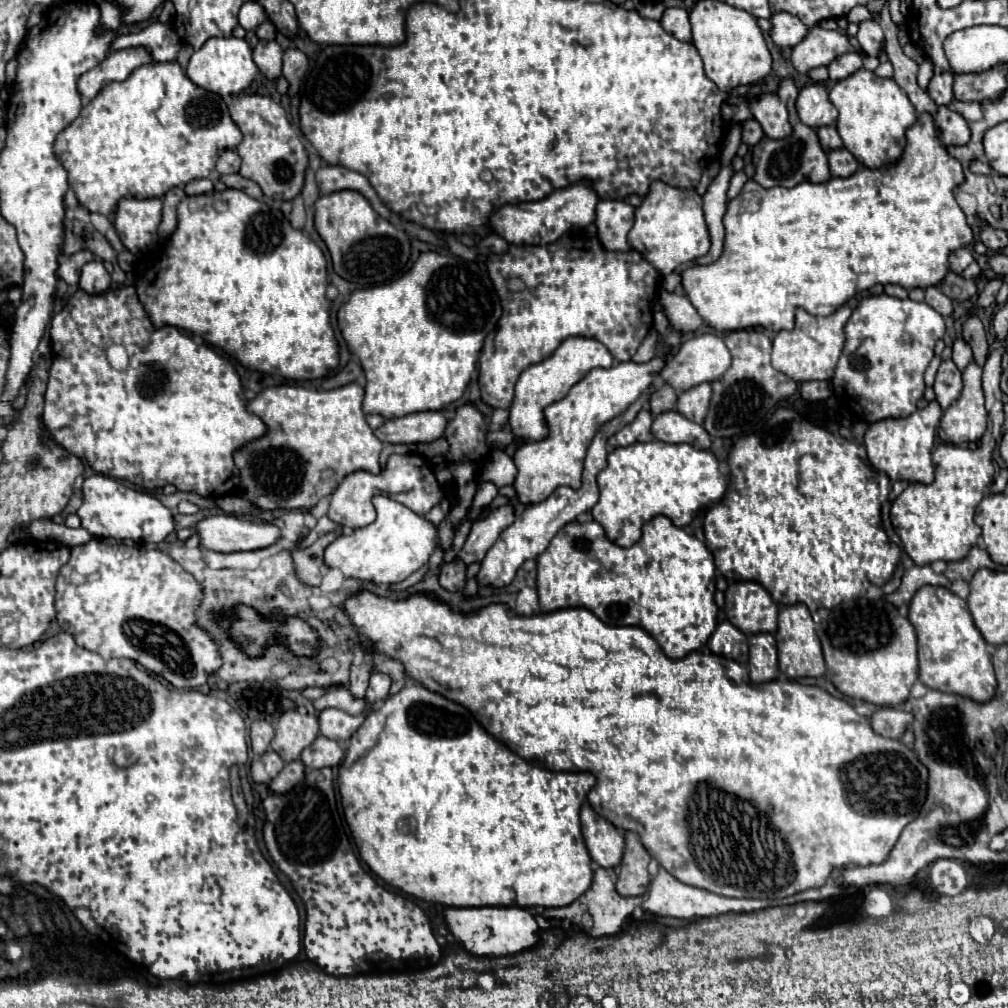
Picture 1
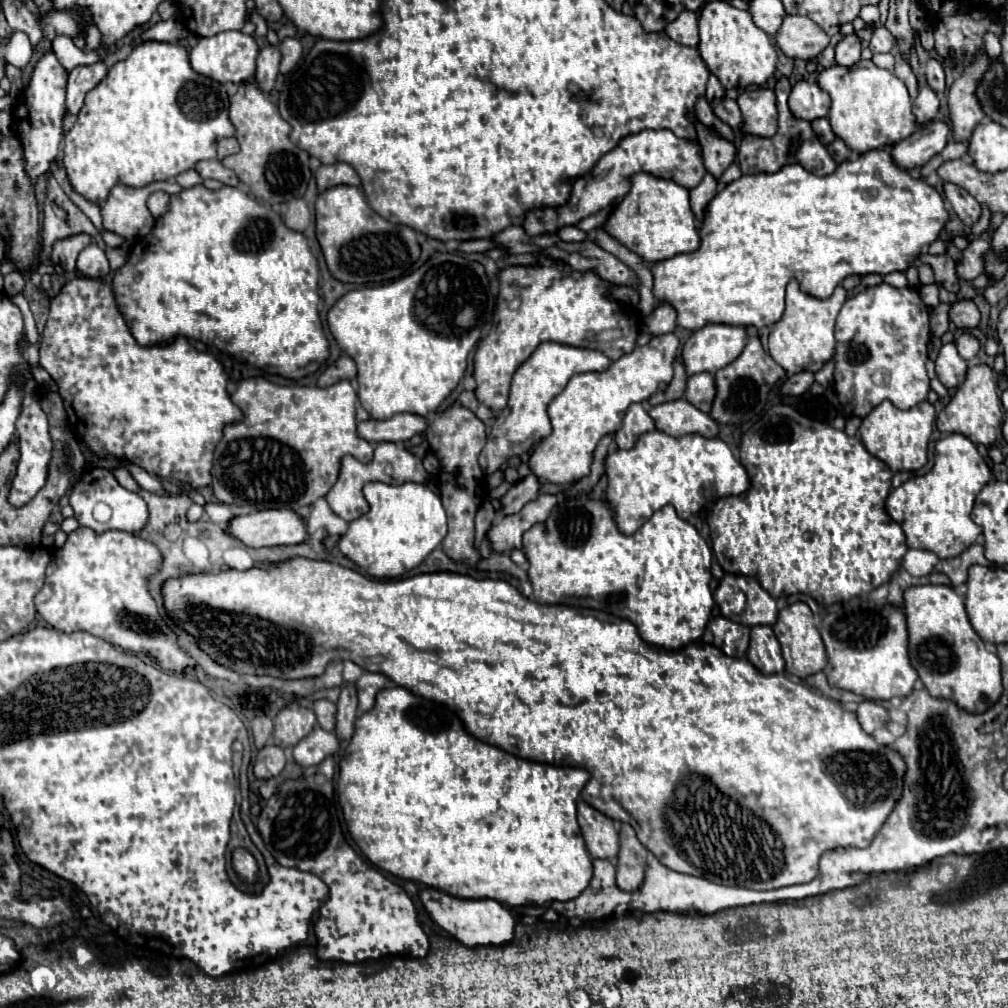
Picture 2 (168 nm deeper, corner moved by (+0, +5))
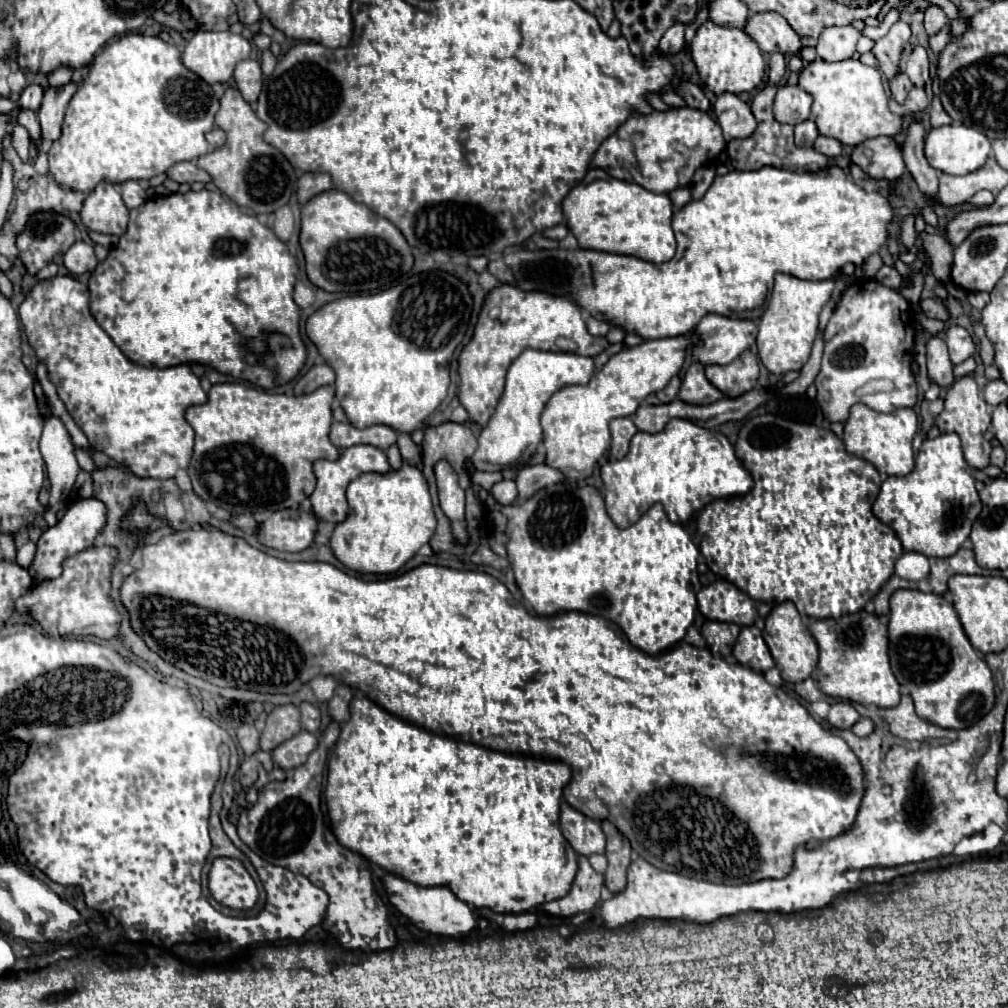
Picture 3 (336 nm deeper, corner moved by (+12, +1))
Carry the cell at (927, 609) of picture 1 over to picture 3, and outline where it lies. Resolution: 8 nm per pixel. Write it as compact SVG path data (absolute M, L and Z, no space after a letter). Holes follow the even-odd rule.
M896 590L890 598L888 622L888 656L896 680L910 690L916 714L940 728L962 730L982 720L994 706L994 680L981 652L970 646L968 636L960 624L954 606L938 594L924 594L920 590Z

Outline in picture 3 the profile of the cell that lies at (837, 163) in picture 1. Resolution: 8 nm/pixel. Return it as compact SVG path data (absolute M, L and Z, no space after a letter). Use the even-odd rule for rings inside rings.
M818 136L816 142L814 142L814 148L820 150L822 154L826 154L828 158L834 158L834 156L840 154L842 144L836 138L830 138L830 136Z

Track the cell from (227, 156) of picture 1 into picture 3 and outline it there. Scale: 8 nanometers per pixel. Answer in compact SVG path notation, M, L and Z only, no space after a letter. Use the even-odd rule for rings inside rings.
M214 126L214 128L206 134L206 140L210 142L212 148L220 148L220 146L226 142L226 134L224 134L224 130L220 130L218 126Z

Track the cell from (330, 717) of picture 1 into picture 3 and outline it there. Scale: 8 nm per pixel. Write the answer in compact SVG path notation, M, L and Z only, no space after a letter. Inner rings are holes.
M302 702L300 712L302 712L302 718L300 718L302 728L312 732L312 734L318 732L318 728L320 728L320 710L310 702Z

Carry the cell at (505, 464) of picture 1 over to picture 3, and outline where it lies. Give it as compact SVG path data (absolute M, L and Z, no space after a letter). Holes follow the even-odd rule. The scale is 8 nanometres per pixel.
M502 480L498 484L494 484L494 488L490 490L490 494L494 496L494 500L502 506L514 504L518 498L518 490L516 490L516 482L514 480Z

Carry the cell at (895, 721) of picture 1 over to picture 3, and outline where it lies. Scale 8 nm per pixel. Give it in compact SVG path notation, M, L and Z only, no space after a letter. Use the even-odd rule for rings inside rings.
M838 702L838 704L834 704L834 706L830 708L826 720L828 720L830 726L840 728L840 730L846 730L846 728L850 728L858 718L860 718L860 714L854 710L852 704L848 704L848 702Z

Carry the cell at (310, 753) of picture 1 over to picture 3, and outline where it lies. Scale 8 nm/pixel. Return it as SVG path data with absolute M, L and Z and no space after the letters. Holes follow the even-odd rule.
M302 730L294 738L276 746L272 750L272 758L282 770L292 770L292 768L302 766L316 746L318 746L318 738L314 734Z

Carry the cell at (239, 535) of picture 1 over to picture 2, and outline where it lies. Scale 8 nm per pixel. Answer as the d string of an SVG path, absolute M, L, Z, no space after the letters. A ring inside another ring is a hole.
M262 510L234 516L226 532L250 548L300 544L306 540L306 526L294 510Z

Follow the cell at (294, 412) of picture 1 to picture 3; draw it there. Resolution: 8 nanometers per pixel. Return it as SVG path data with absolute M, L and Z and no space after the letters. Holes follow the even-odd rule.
M241 382L214 384L208 392L206 404L186 408L186 420L196 434L194 454L188 464L194 492L202 500L236 514L246 514L246 510L252 514L266 514L300 504L316 486L312 462L318 458L336 460L340 456L338 448L328 438L332 424L332 398L334 386L322 386L306 396L286 396Z

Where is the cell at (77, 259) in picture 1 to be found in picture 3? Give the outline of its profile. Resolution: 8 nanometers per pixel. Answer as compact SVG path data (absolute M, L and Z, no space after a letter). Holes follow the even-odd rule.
M34 212L24 230L16 236L16 248L28 274L36 274L50 262L60 262L62 254L76 242L74 222L58 212Z

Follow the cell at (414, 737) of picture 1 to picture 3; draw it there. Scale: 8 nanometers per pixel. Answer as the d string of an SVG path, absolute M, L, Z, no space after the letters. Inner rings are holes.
M354 698L350 702L350 720L342 726L342 738L338 740L336 750L330 754L330 760L328 760L326 806L328 806L332 830L338 842L358 854L364 854L370 862L378 864L386 872L398 874L418 886L450 886L452 892L462 902L472 904L476 908L490 908L502 914L518 914L518 912L528 912L530 908L540 906L544 902L566 896L576 876L576 870L578 870L576 852L572 850L572 846L568 846L566 838L560 832L560 822L558 822L562 788L568 784L570 776L572 776L570 766L560 760L538 760L538 758L528 758L528 756L514 756L514 754L486 750L470 742L464 742L464 750L458 750L456 740L432 734L424 728L416 728L392 716L390 712L382 710L368 698Z

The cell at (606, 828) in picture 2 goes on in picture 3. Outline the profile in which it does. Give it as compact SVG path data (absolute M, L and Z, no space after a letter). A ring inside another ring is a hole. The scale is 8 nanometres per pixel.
M566 802L560 806L560 830L578 854L604 854L604 832L600 822L596 824L592 818L580 814Z

